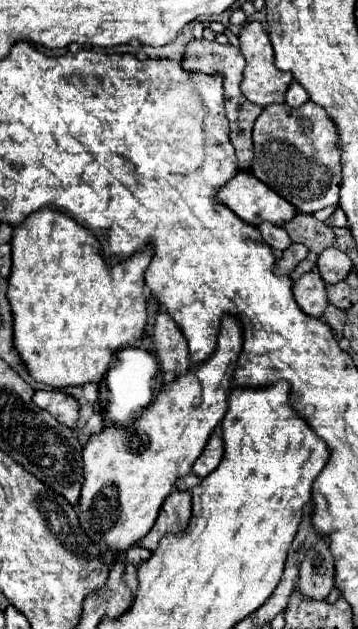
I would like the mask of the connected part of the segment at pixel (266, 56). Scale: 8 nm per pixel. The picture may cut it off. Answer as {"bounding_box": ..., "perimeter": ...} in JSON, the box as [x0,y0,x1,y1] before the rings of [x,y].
{"bounding_box":[239,21,293,107],"perimeter":[[[251,21],[247,25],[243,25],[241,33],[239,33],[239,41],[241,41],[241,53],[245,55],[245,71],[243,71],[243,81],[241,81],[241,91],[243,95],[255,103],[255,105],[261,105],[261,107],[267,107],[271,103],[285,103],[283,95],[293,79],[291,73],[283,73],[275,67],[273,63],[273,47],[271,47],[271,41],[269,41],[269,35],[267,31],[263,29],[261,23],[257,21]]]}

